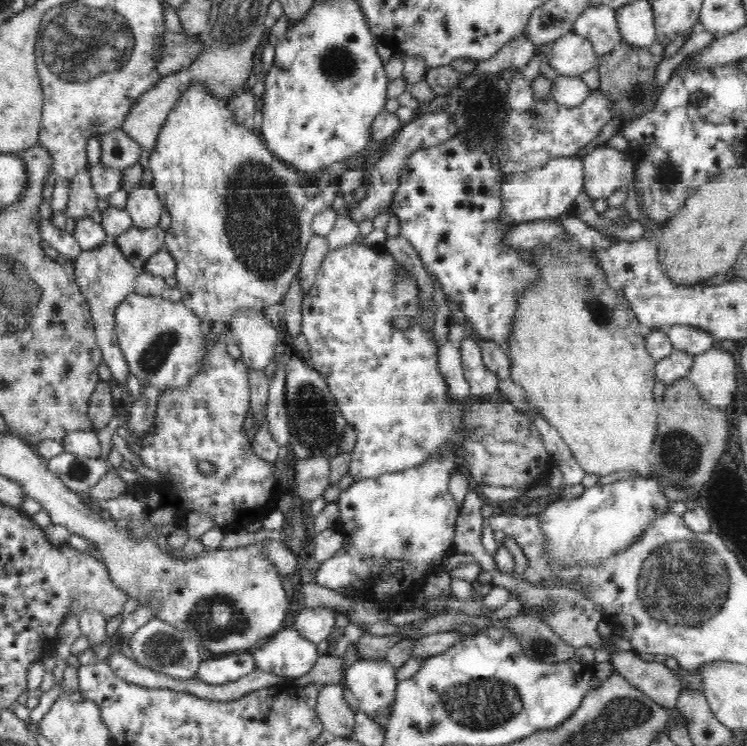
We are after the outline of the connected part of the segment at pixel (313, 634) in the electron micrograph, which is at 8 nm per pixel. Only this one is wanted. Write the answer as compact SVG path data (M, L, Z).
M301 605L296 610L293 627L308 640L318 644L324 640L330 640L330 634L334 631L336 613L328 606L315 606L308 608Z

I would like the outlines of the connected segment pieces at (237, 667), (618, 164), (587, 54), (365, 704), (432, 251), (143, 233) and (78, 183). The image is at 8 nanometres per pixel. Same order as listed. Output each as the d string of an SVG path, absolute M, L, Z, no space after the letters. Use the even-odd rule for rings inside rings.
M236 651L201 661L196 677L211 685L242 679L256 669L252 651Z
M599 146L583 158L583 187L593 199L606 199L622 186L631 187L634 164L625 152Z
M575 33L566 34L545 51L545 59L559 75L578 77L596 68L598 60L593 45Z
M360 657L344 669L342 680L359 700L358 710L374 720L378 712L392 709L400 680L387 657Z
M452 135L445 143L412 151L406 159L400 182L388 210L399 218L400 236L408 239L418 253L426 272L434 276L450 302L458 304L465 320L472 324L482 341L505 344L512 332L512 316L516 313L517 294L536 280L536 267L528 263L531 250L501 248L506 232L513 228L502 223L502 191L504 174L496 169L490 155L473 139Z
M162 225L147 229L134 226L119 234L113 242L132 266L142 270L150 257L164 249L164 237L165 227Z
M87 169L78 171L76 176L70 179L66 217L72 217L75 220L80 217L90 217L97 208L98 199L92 188L90 173Z

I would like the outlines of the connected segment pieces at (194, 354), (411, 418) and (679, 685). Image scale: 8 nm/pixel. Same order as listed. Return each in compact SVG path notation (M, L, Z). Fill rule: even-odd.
M136 292L129 294L115 310L115 329L119 347L126 357L127 365L129 366L131 373L139 379L141 384L154 386L154 388L158 388L161 392L170 388L184 388L184 386L192 380L192 376L196 376L197 370L200 369L200 360L204 360L204 348L208 348L208 326L206 326L206 321L197 317L196 314L194 314L194 311L191 311L190 308L184 306L182 301L172 302L161 296L149 297Z
M354 242L353 244L348 244L347 246L338 248L337 250L334 250L333 252L329 252L325 255L324 260L322 261L322 266L320 266L320 270L317 274L317 277L315 278L314 286L310 289L310 292L307 292L304 295L303 303L302 303L302 326L301 326L301 332L306 337L307 343L310 345L311 355L310 360L308 360L308 364L312 365L312 368L316 369L324 379L326 379L326 382L328 383L328 386L330 387L330 393L332 393L332 396L334 399L336 399L336 406L338 412L340 414L344 415L344 419L346 419L346 424L351 424L355 427L357 430L357 440L356 440L356 446L354 448L354 451L351 453L351 464L349 467L349 473L352 475L352 478L355 481L360 481L366 478L377 478L378 476L381 476L382 474L388 474L390 472L400 472L400 470L406 470L406 468L416 468L416 466L420 466L420 464L424 464L428 458L432 458L432 454L438 454L440 452L440 449L442 448L453 448L455 452L453 454L456 454L456 449L460 448L460 444L462 442L463 438L463 404L457 404L457 402L453 402L451 398L448 396L447 393L447 386L445 378L442 378L442 375L440 374L440 371L438 370L438 359L437 359L437 348L440 346L438 343L436 343L436 339L434 339L434 335L432 333L432 328L426 328L424 330L415 320L417 319L417 316L419 315L419 290L416 286L416 279L415 277L407 271L404 267L402 267L400 264L397 264L396 259L394 256L390 255L390 253L387 252L386 248L384 246L367 246L364 244L364 242Z
M617 646L615 649L607 649L610 654L609 662L612 664L616 673L620 673L632 686L649 696L654 702L662 705L667 709L674 709L678 702L679 692L684 689L692 689L692 691L700 691L703 694L703 685L700 684L702 679L702 665L696 666L693 670L684 671L670 670L665 663L657 661L644 661L634 651L622 651Z

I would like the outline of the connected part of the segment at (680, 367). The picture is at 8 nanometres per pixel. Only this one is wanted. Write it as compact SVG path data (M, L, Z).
M674 347L671 355L659 360L655 366L655 376L664 386L674 386L676 382L685 382L693 365L692 353L680 351Z

